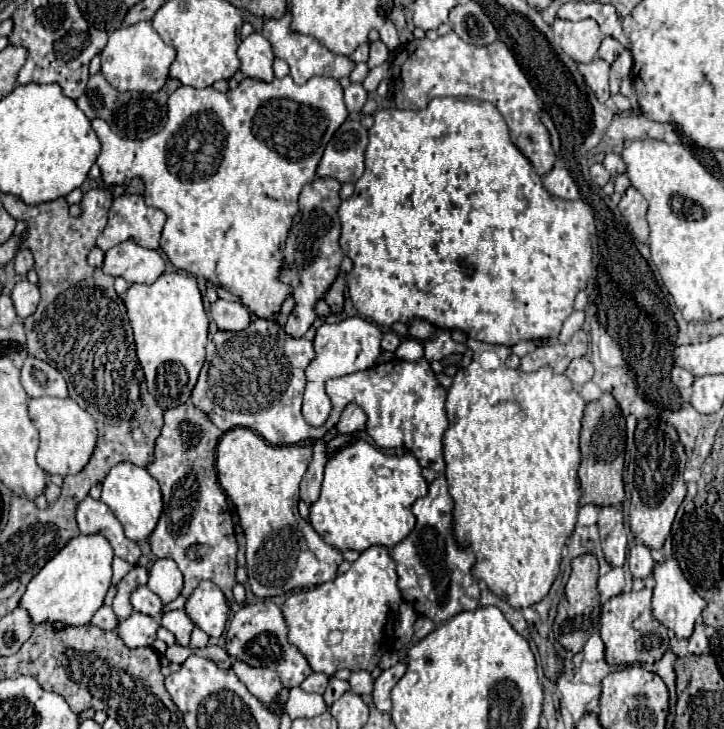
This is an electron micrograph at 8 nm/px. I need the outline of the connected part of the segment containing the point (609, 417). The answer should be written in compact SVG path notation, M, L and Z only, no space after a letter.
M605 392L599 400L593 400L585 406L583 428L581 428L581 466L579 466L579 484L581 484L581 500L579 504L595 504L595 506L615 506L621 504L623 494L623 462L625 462L625 418L617 406L617 400Z

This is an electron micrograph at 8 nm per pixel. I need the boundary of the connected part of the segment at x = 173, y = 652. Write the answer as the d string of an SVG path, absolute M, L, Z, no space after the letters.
M173 644L173 646L169 646L167 652L165 652L167 660L169 660L169 662L175 662L175 664L183 664L191 654L193 654L193 650L191 650L191 648L185 648L185 646L181 646L181 644Z

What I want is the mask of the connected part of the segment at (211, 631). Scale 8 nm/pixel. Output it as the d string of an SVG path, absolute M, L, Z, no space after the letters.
M203 580L187 598L185 610L193 624L197 624L209 636L221 636L227 624L229 604L217 584Z

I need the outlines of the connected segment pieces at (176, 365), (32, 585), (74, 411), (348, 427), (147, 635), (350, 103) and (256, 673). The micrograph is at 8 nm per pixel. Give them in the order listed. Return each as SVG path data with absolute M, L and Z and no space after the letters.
M169 272L155 284L131 284L123 294L127 314L135 334L137 356L145 372L149 392L163 410L189 402L199 370L205 362L209 318L193 276Z
M77 536L55 554L27 584L19 606L27 610L33 624L49 622L55 628L85 626L91 622L93 614L101 608L103 598L111 584L111 560L113 552L109 542L97 536Z
M51 396L29 398L29 416L41 434L37 464L47 474L69 476L81 472L89 462L97 442L97 426L93 416L71 398L51 398Z
M349 404L343 414L341 414L341 420L337 422L337 432L339 434L353 434L353 432L359 432L359 430L365 430L365 412L355 406L355 404Z
M133 612L129 618L119 622L117 632L129 648L139 648L139 646L151 646L155 642L157 628L159 622L155 618L141 612Z
M351 84L349 88L345 88L345 106L349 112L361 112L365 102L367 102L367 92L361 84Z
M235 660L233 670L235 670L237 678L247 686L247 690L267 706L271 702L275 702L279 690L283 688L279 676L269 668L253 668L247 662Z

